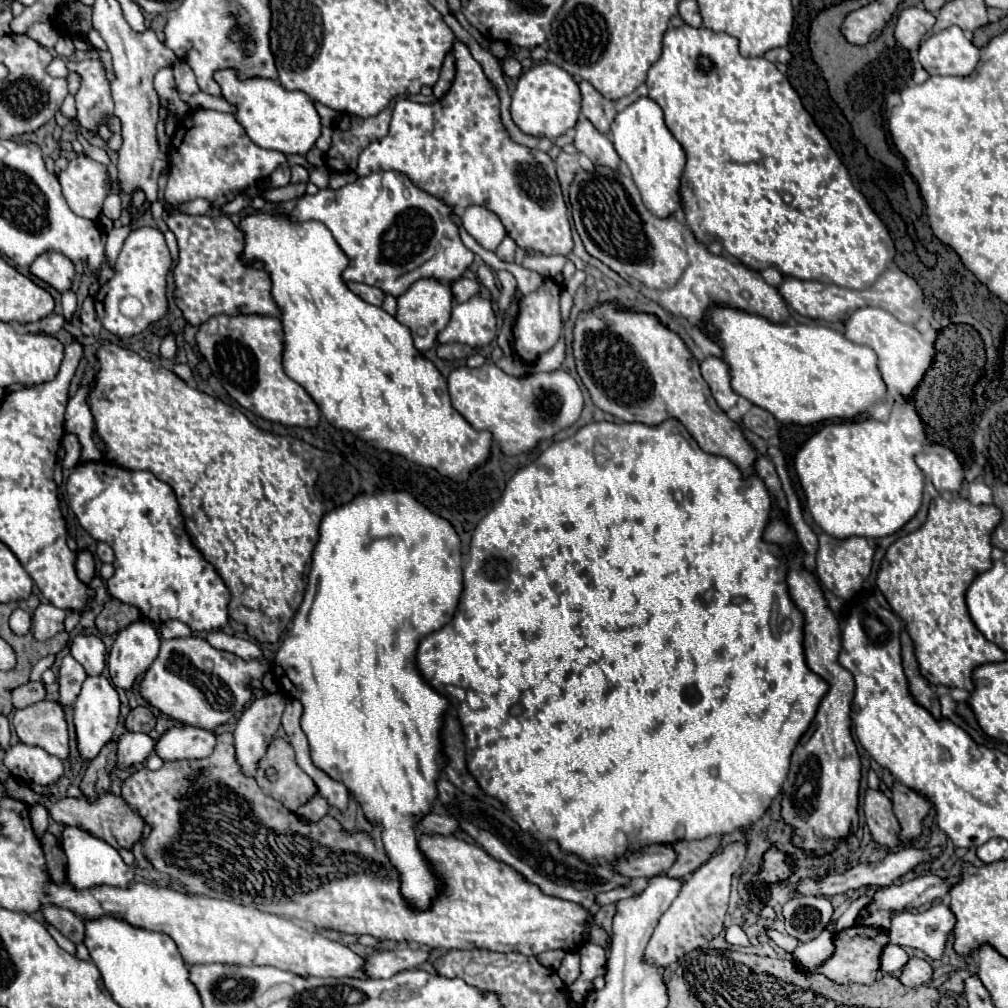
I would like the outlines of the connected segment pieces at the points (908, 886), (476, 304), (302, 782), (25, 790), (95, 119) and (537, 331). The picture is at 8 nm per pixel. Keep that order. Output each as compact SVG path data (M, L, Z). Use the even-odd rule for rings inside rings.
M926 874L900 886L882 888L874 894L874 900L868 904L872 914L864 920L864 924L888 930L892 914L902 912L902 910L914 910L914 908L920 908L922 904L948 896L948 890L956 882L960 882L960 878L962 878L960 874L950 876L950 878Z
M474 296L468 302L456 304L448 326L438 334L440 344L460 342L472 348L486 346L496 338L496 318L490 300Z
M274 738L268 746L256 780L266 796L278 800L288 810L298 810L316 794L312 778L308 778L308 774L300 770L300 766L294 760L292 746L282 738ZM268 768L276 770L276 780L266 778L264 772Z
M10 778L6 782L6 790L10 796L26 802L28 806L34 806L34 804L44 804L50 812L50 816L58 822L58 824L64 824L64 826L76 826L80 830L86 830L88 834L92 836L98 836L102 840L106 840L108 844L112 844L116 850L120 848L128 848L132 850L132 846L142 838L142 830L146 826L146 822L140 818L140 814L136 814L128 802L124 802L122 796L114 796L110 792L106 792L102 798L98 798L96 802L88 802L86 798L64 798L64 800L58 800L58 802L50 802L46 796L38 796L34 794L26 784L20 784L16 778Z
M68 60L68 70L82 76L82 86L76 92L76 122L80 128L90 130L100 126L102 116L114 112L114 102L110 96L110 82L106 80L106 68L100 60Z
M546 278L544 284L536 292L530 292L520 302L520 314L518 314L516 322L514 322L514 352L526 364L536 362L536 358L540 354L548 352L560 340L562 320L560 320L558 300L560 300L560 286L552 278Z

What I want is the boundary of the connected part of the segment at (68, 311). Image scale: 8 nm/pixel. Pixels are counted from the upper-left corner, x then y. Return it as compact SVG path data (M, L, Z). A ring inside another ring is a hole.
M70 289L61 296L63 316L67 321L71 321L77 308L76 294Z

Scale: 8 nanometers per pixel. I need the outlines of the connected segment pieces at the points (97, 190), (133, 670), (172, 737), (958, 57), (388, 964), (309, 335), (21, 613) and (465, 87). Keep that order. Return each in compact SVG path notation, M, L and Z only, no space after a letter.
M76 158L58 174L62 194L74 214L96 220L100 216L104 198L112 192L108 168L90 158Z
M144 620L132 622L128 628L120 630L108 656L110 682L116 688L132 690L136 680L156 660L158 648L160 638L156 630Z
M172 726L156 740L156 754L162 760L200 760L212 754L216 746L216 736L192 728L192 726Z
M950 26L922 42L918 60L932 76L968 76L980 60L980 50L958 26Z
M412 946L412 948L398 948L398 950L384 950L372 952L364 956L364 974L370 978L390 978L402 970L418 968L428 960L428 950Z
M252 214L246 216L240 222L240 230L244 232L244 240L246 240L246 250L244 250L244 258L246 262L254 262L260 260L264 262L266 272L270 272L272 276L272 296L276 300L276 304L282 310L282 326L284 326L284 370L286 374L298 382L310 396L312 400L320 406L322 404L322 414L324 418L340 430L348 430L354 436L358 436L360 440L364 440L366 444L384 450L384 452L392 452L398 454L402 458L406 458L408 462L414 462L418 466L426 466L426 468L434 468L440 476L456 480L456 482L466 482L470 478L470 474L480 468L488 458L490 458L490 448L492 448L492 434L484 434L474 430L466 418L462 414L458 414L452 404L450 404L450 396L448 396L448 388L446 388L446 380L444 376L436 370L436 366L430 360L424 360L424 356L414 348L412 344L412 336L410 330L400 324L394 316L390 316L388 312L384 312L378 306L366 304L362 298L358 298L354 292L350 292L342 280L342 270L348 266L348 258L346 254L340 250L340 246L336 244L332 232L322 224L322 222L304 222L304 224L294 224L284 216L270 216L270 214Z
M20 608L14 610L12 616L10 616L10 630L12 630L14 634L26 634L30 631L31 624L31 615Z
M454 40L452 54L456 58L456 78L440 100L434 104L416 104L398 100L394 106L390 132L386 138L372 142L358 160L356 174L368 176L380 170L396 170L420 190L440 198L444 204L462 210L468 206L484 206L494 212L506 228L506 234L526 252L542 252L544 256L568 254L574 246L572 228L566 214L564 194L556 176L554 160L542 152L516 144L500 120L500 98L494 84L482 72L482 66L472 58L468 44Z

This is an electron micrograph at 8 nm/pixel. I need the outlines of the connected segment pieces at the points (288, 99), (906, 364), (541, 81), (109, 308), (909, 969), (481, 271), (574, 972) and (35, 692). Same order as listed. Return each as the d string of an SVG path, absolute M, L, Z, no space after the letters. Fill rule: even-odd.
M234 70L216 72L216 80L222 88L222 96L238 106L236 118L244 126L246 134L254 144L266 150L278 150L282 154L300 154L306 156L320 138L320 116L312 98L304 92L290 92L274 80L250 78L238 80Z
M870 306L860 308L846 320L844 326L848 340L856 344L866 344L878 354L878 368L888 386L888 396L892 400L898 400L900 396L908 398L924 378L928 366L932 366L934 346L928 344L914 326L900 322L882 308L870 308Z
M546 62L530 68L524 72L516 84L516 90L512 94L512 120L514 124L530 134L530 136L546 136L550 140L566 134L570 128L576 126L580 116L580 88L578 82L560 66Z
M142 226L134 228L130 236L126 238L120 256L116 260L116 274L110 278L106 284L100 286L96 292L96 314L98 320L102 322L102 328L108 332L120 336L120 338L130 338L134 334L140 334L146 330L150 324L162 320L168 314L168 300L166 300L166 276L172 270L172 256L166 246L164 234L158 228ZM124 296L136 296L140 298L144 310L136 318L126 318L120 312L120 302Z
M912 957L902 968L902 974L898 980L908 988L928 984L932 980L932 966L924 959Z
M480 266L480 268L478 268L478 276L480 276L482 284L490 290L490 294L492 294L492 302L496 302L498 296L500 296L500 290L498 290L496 284L494 284L494 274L492 274L492 270L490 270L488 266Z
M568 952L562 960L562 966L558 968L560 978L564 980L566 986L570 986L578 976L580 976L580 958L576 952Z
M28 682L24 686L18 686L12 692L12 704L16 710L20 710L20 708L26 708L30 704L44 700L44 696L46 696L46 690L44 690L42 682Z

